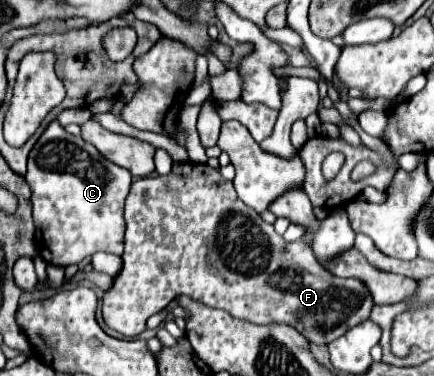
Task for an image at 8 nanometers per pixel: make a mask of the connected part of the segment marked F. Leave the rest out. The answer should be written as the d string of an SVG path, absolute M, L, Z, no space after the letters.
M175 164L167 176L135 180L125 202L125 222L123 268L105 292L101 312L105 324L127 338L139 336L145 330L145 322L167 308L179 294L211 308L227 310L229 314L247 318L255 324L289 324L313 344L333 342L333 338L339 336L339 324L349 324L349 318L369 318L373 308L371 294L361 280L339 278L319 266L313 248L309 246L309 234L295 242L285 242L271 224L263 222L257 212L237 198L231 182L207 164Z

